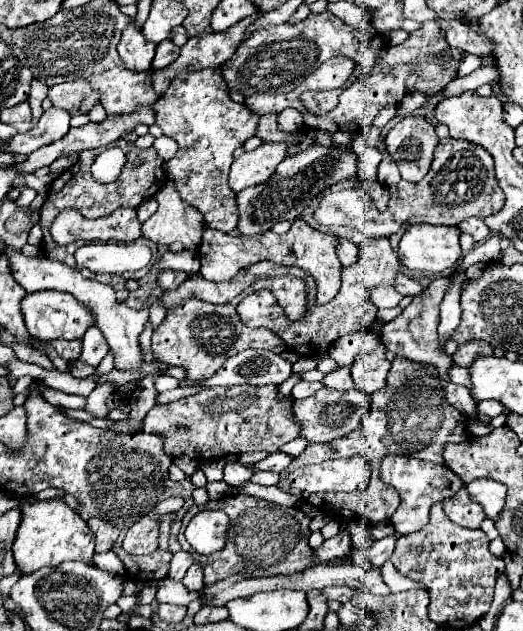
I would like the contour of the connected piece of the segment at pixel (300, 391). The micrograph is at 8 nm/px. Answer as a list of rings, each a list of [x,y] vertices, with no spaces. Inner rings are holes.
[[[299,382],[295,388],[293,388],[293,398],[299,400],[299,398],[307,398],[307,396],[313,396],[317,390],[323,388],[323,382]]]

